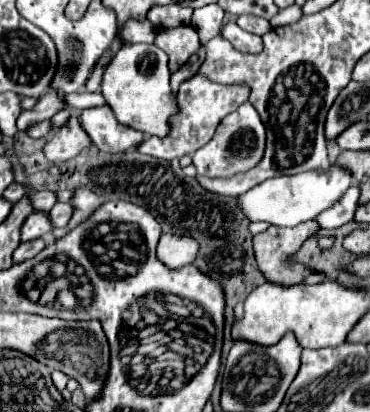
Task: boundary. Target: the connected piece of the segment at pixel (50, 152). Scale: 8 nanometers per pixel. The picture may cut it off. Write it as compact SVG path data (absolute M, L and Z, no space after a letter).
M72 115L44 145L44 157L52 163L62 163L76 157L84 149L88 149L88 135L84 133L78 117Z

